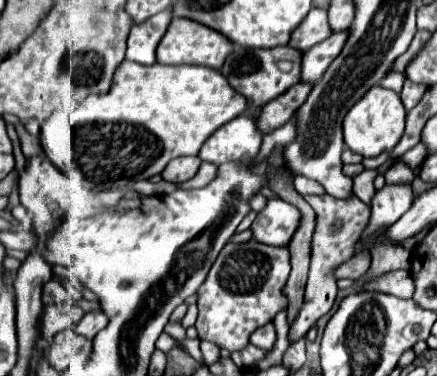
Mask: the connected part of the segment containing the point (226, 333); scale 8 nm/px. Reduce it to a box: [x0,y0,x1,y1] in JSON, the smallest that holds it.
[196,240,288,352]

